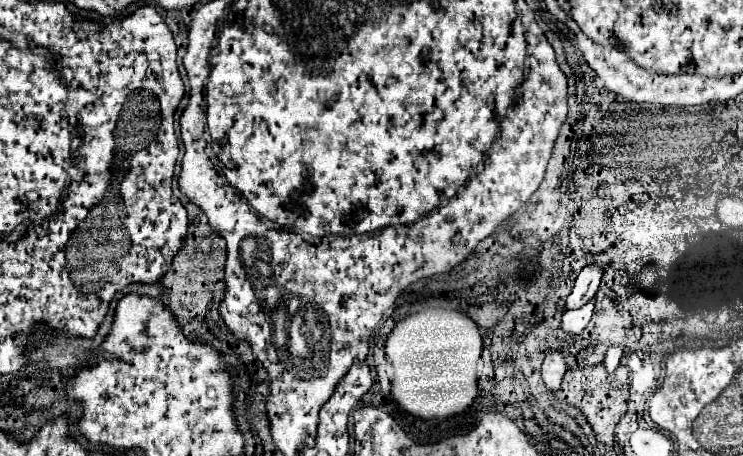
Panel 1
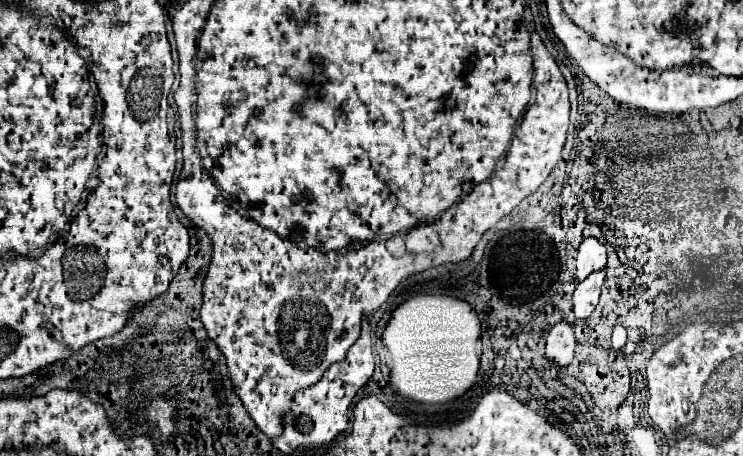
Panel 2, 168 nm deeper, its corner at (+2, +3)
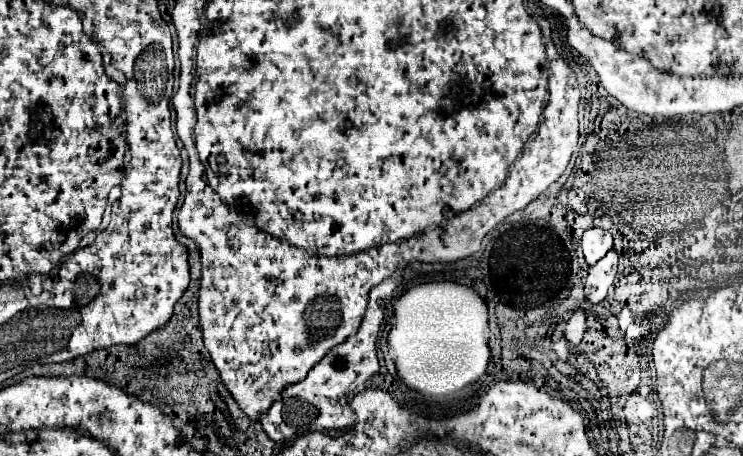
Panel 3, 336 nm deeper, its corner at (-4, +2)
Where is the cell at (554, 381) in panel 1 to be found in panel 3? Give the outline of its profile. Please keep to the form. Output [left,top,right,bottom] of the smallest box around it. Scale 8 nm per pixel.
[563,310,585,346]

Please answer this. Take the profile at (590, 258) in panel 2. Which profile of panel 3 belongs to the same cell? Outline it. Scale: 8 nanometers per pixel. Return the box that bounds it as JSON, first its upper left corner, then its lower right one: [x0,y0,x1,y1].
[581,228,613,266]

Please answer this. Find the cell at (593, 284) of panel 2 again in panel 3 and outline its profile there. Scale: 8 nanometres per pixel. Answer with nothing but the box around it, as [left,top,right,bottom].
[585,250,617,306]

